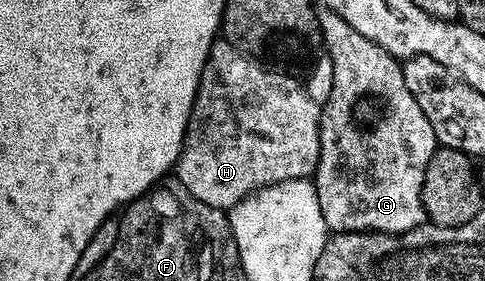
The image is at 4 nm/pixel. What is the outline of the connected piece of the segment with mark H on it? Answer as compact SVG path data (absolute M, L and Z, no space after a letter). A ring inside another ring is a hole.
M224 39L213 42L209 58L203 69L203 75L199 81L199 91L195 95L193 110L187 123L185 132L185 142L181 148L181 154L175 166L175 174L181 182L180 188L186 189L195 199L207 203L216 209L230 210L234 205L242 201L249 193L256 193L258 189L283 183L284 181L294 181L300 177L309 179L316 174L319 163L319 127L321 126L321 111L319 106L309 98L304 84L296 76L282 73L272 67L266 67L255 57L250 57L248 53L239 51L232 43Z

